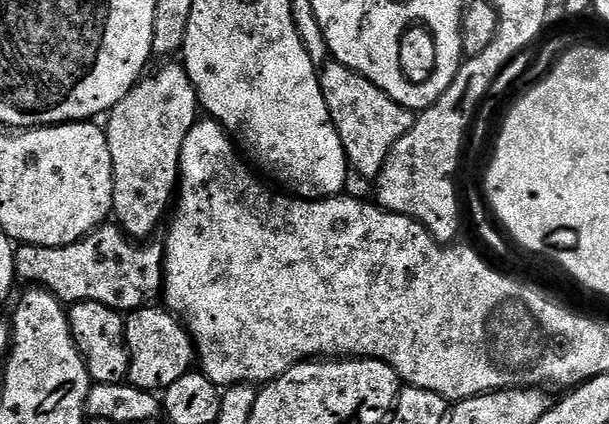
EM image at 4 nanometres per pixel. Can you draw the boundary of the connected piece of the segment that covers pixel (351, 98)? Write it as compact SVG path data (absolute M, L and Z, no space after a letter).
M327 62L321 68L318 80L332 121L340 133L350 171L371 181L377 180L388 153L392 153L392 145L412 129L415 112L392 101L384 89L372 85L368 77L357 75L342 63Z

